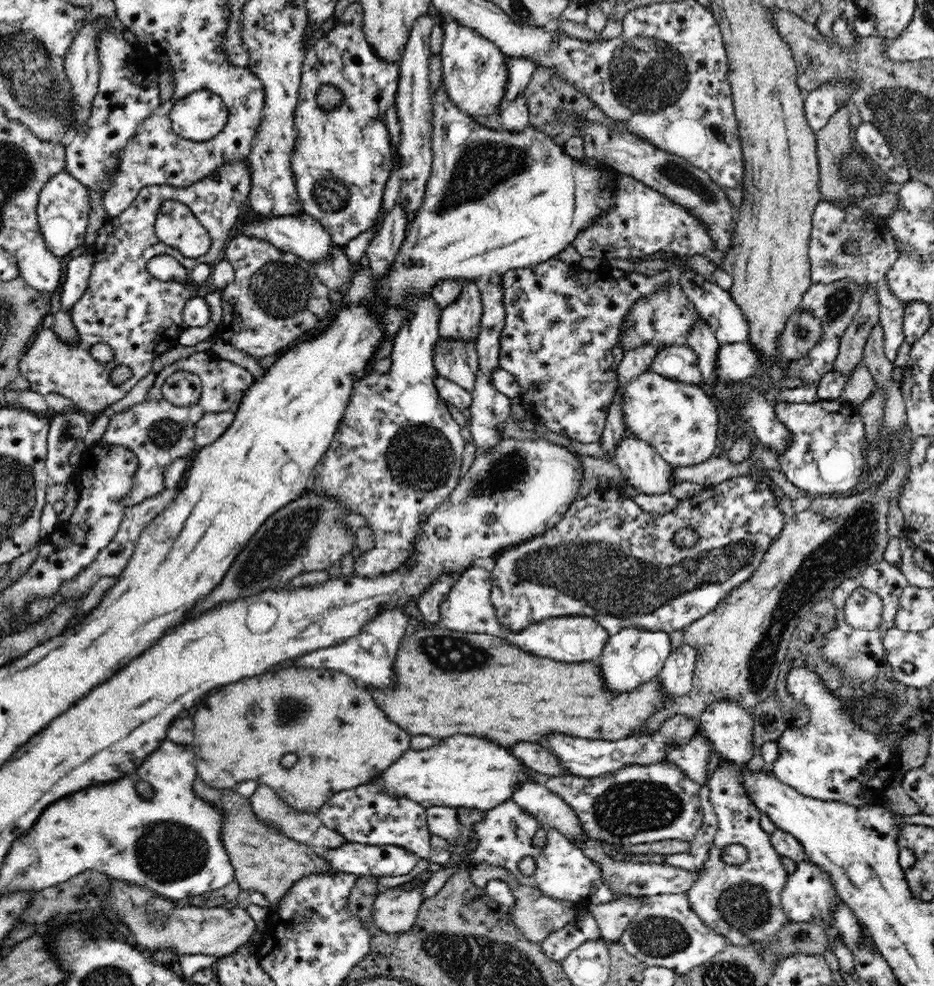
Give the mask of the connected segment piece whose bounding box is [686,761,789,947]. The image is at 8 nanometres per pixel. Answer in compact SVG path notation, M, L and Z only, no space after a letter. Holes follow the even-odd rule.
M722 761L708 779L710 789L709 799L717 816L717 831L709 850L708 858L698 868L698 880L695 886L686 893L690 901L690 909L700 917L700 920L709 926L714 933L728 939L729 945L748 947L755 943L770 943L777 938L784 924L788 924L788 916L784 913L781 893L786 885L789 874L784 870L772 846L770 835L760 827L761 812L753 805L751 798L746 794L741 774L731 761ZM730 844L741 844L748 849L748 862L741 866L730 866L722 862L722 848Z

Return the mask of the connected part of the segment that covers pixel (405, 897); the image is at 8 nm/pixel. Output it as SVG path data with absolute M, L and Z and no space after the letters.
M403 886L384 888L376 896L372 921L387 934L403 934L412 930L423 903L425 886L405 889Z

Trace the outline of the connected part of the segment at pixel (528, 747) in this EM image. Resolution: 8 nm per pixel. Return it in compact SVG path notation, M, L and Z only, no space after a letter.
M518 742L512 746L512 754L520 758L528 769L539 772L545 778L570 775L565 768L561 768L559 760L543 745Z

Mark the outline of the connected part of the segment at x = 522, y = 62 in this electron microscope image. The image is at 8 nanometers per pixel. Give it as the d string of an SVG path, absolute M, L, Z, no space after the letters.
M506 57L507 81L502 102L512 102L526 90L532 74L537 69L536 61L531 58Z

